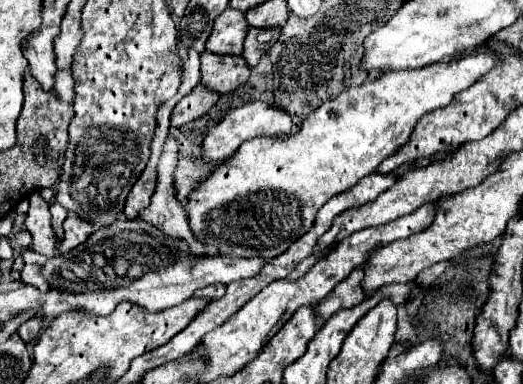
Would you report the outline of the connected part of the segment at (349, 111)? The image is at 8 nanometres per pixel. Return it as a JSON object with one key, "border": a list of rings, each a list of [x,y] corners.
{"border":[[[476,52],[476,54],[472,54],[472,56],[452,58],[450,62],[438,62],[438,64],[424,66],[424,68],[416,68],[416,70],[398,70],[398,72],[394,70],[394,72],[384,74],[384,76],[380,76],[380,78],[366,80],[366,82],[360,84],[360,86],[350,86],[350,88],[346,88],[344,92],[340,92],[336,98],[324,102],[318,110],[314,110],[314,114],[310,114],[310,116],[306,118],[306,122],[302,124],[302,128],[300,128],[296,134],[292,134],[292,136],[258,136],[258,138],[250,138],[248,142],[244,142],[244,144],[240,146],[240,150],[236,150],[236,154],[232,154],[228,160],[224,160],[220,166],[216,166],[216,168],[208,174],[208,178],[200,180],[200,182],[194,186],[194,190],[188,194],[188,208],[186,208],[186,212],[188,212],[188,224],[190,224],[190,230],[192,230],[194,238],[196,238],[198,242],[206,244],[212,254],[226,254],[226,256],[240,256],[240,258],[254,258],[254,256],[258,256],[258,258],[264,258],[264,260],[270,260],[270,258],[274,258],[274,256],[280,256],[282,252],[288,250],[288,246],[290,246],[292,242],[296,242],[302,234],[306,234],[306,232],[312,228],[314,218],[316,218],[316,212],[318,212],[332,196],[336,196],[336,194],[352,188],[358,180],[362,180],[364,176],[376,172],[378,164],[380,164],[384,158],[388,158],[388,156],[394,154],[404,142],[408,142],[408,138],[410,138],[416,122],[418,122],[424,114],[428,114],[430,110],[442,108],[442,106],[448,106],[458,92],[466,90],[474,80],[478,80],[480,76],[484,76],[486,72],[490,72],[490,68],[496,64],[496,60],[498,60],[498,56],[492,54],[492,52]]]}

